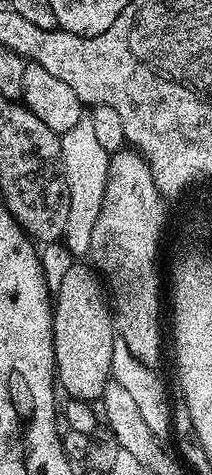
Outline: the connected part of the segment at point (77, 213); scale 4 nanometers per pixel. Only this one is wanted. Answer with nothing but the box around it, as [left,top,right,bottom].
[61,115,110,259]

